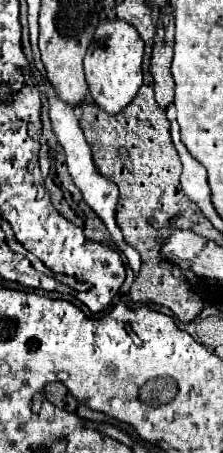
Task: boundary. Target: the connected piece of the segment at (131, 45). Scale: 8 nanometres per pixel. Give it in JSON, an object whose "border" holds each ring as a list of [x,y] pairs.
{"border":[[[101,20],[95,28],[95,36],[85,54],[85,78],[91,90],[93,100],[107,110],[109,114],[117,114],[135,98],[143,74],[141,74],[141,60],[143,60],[143,40],[135,26],[125,20]]]}

